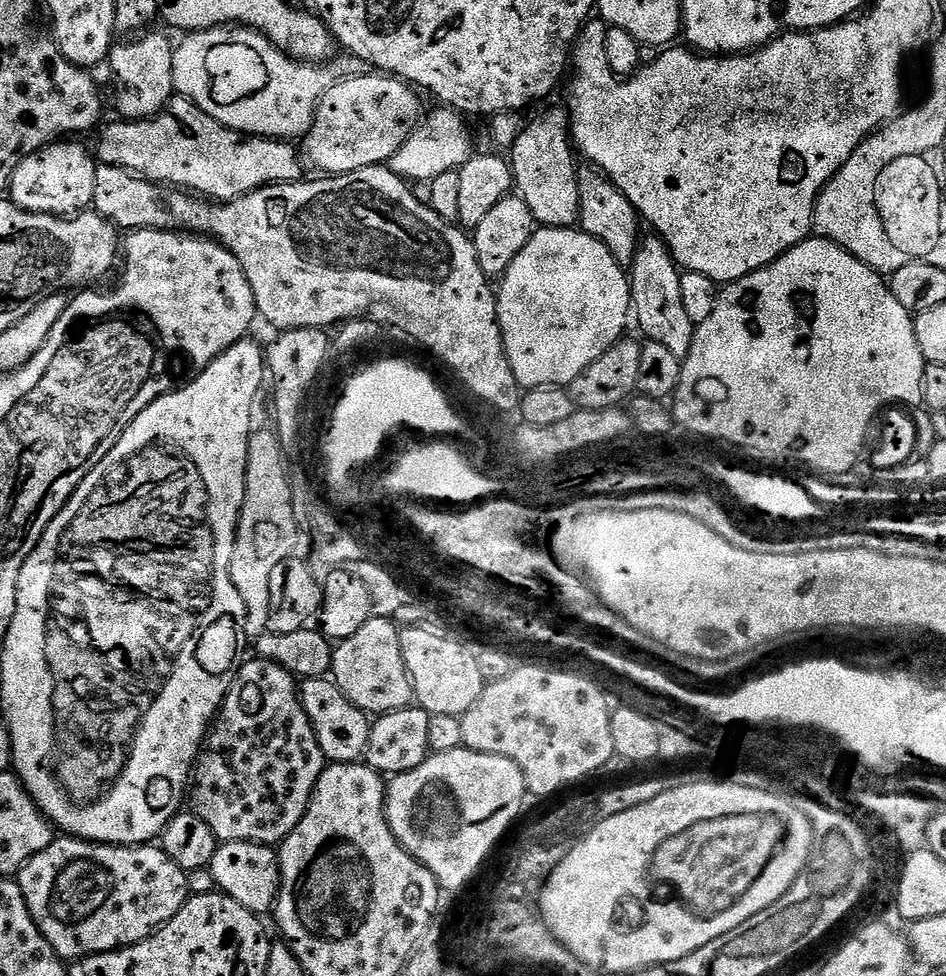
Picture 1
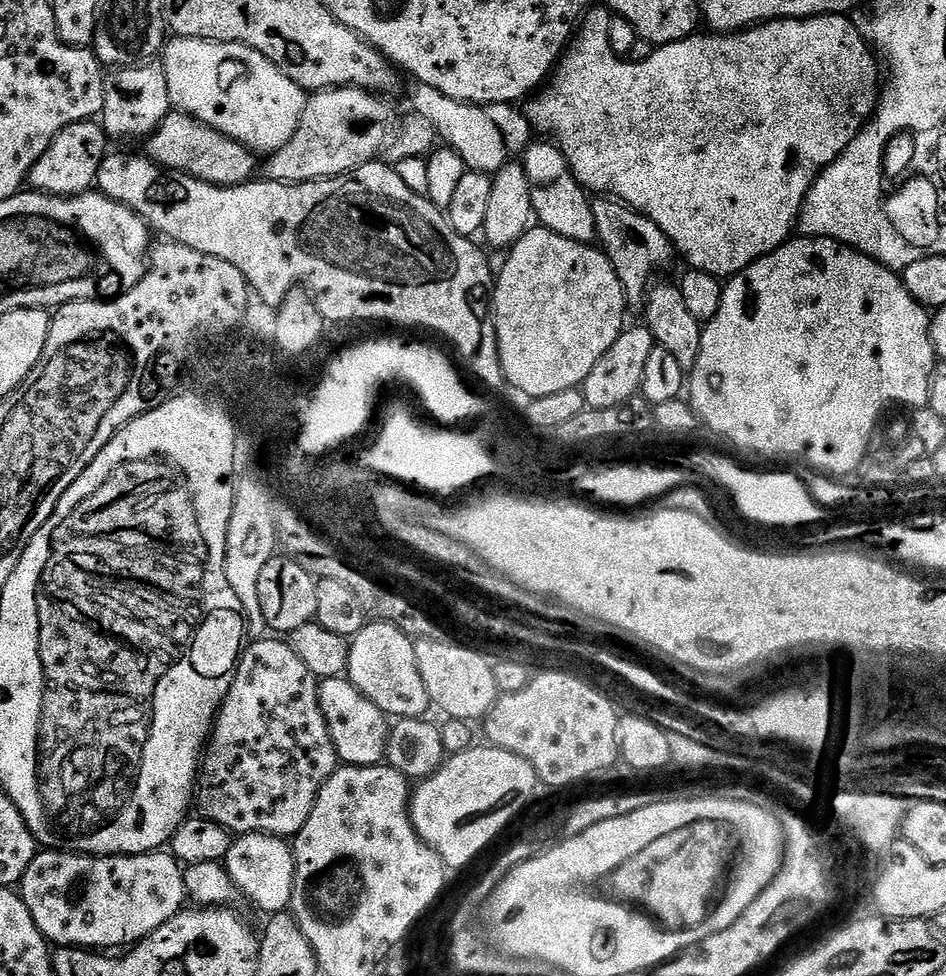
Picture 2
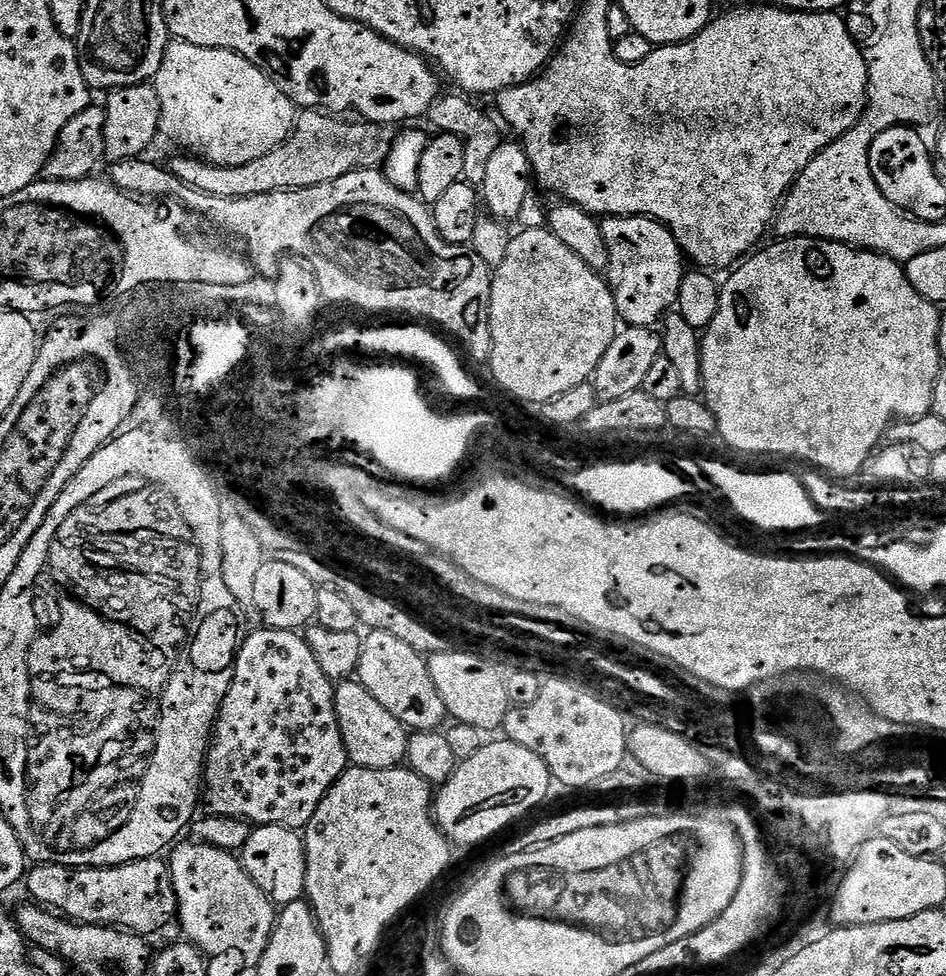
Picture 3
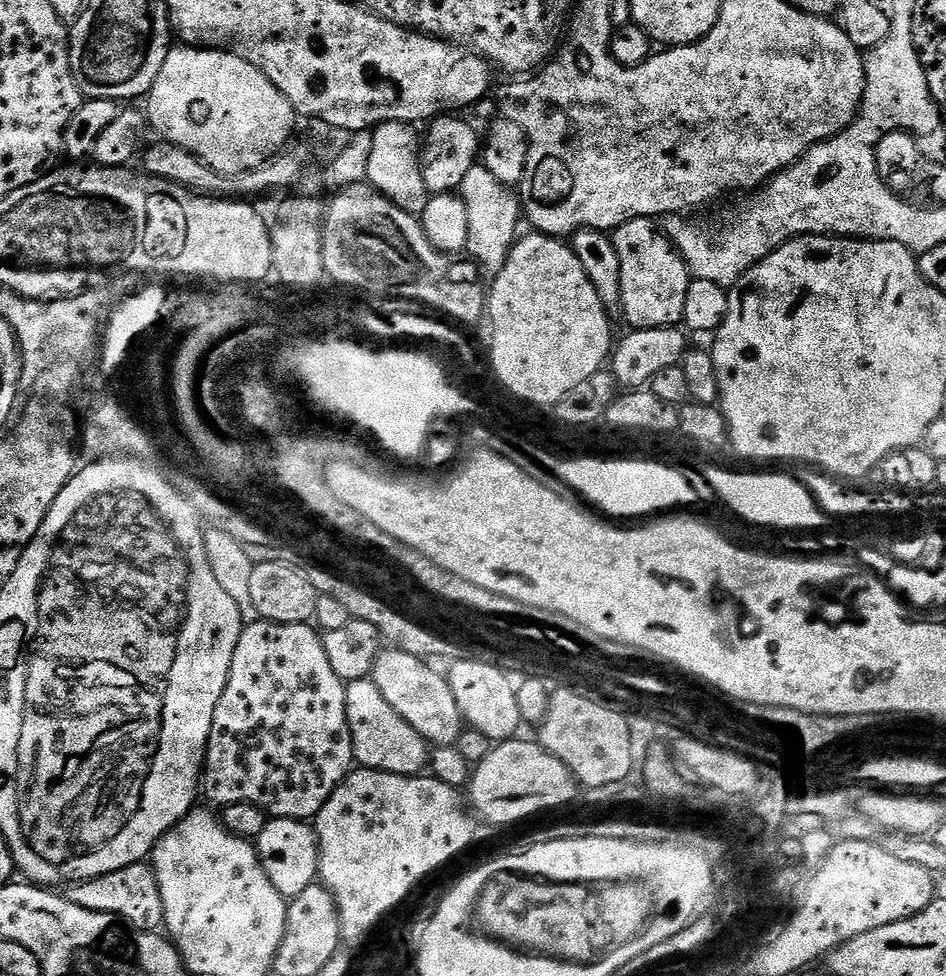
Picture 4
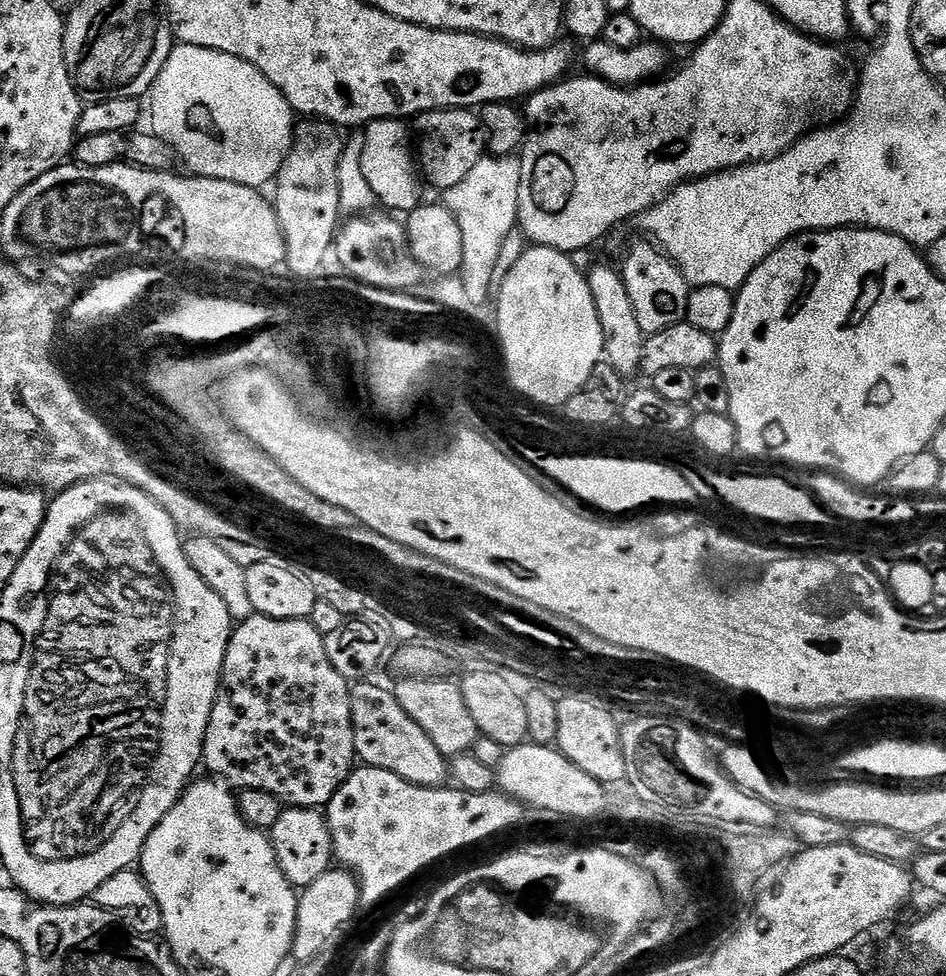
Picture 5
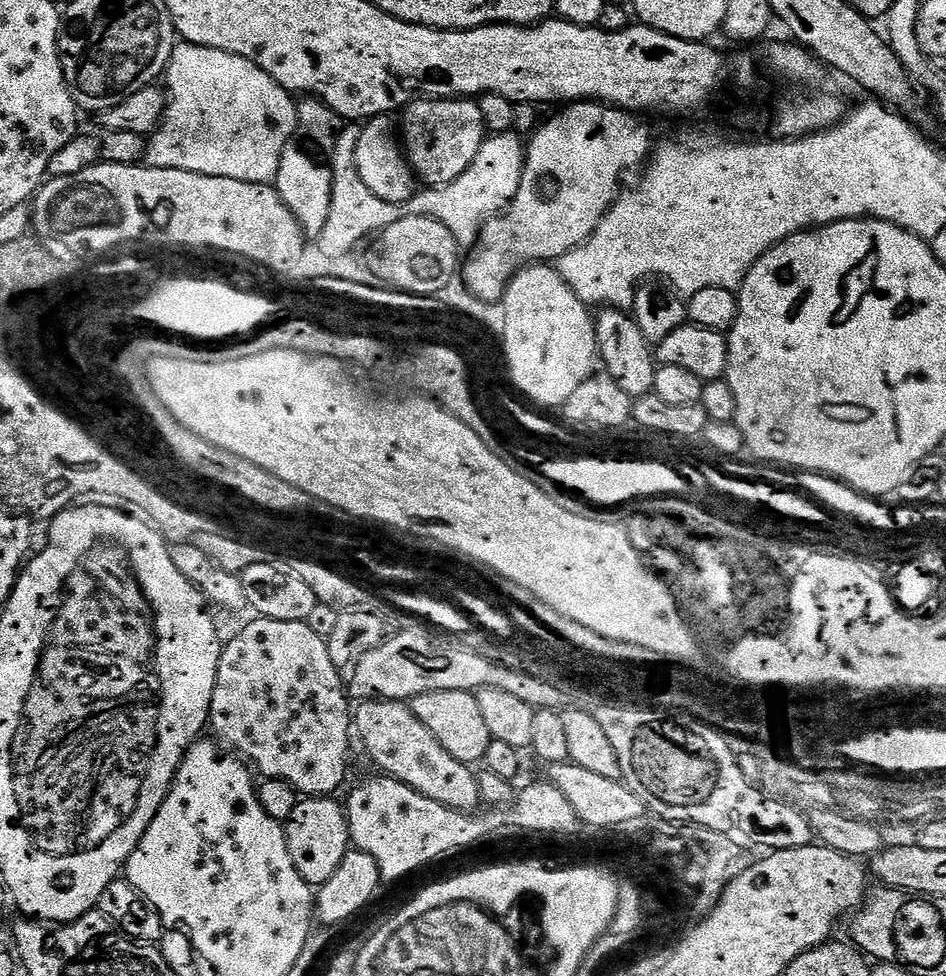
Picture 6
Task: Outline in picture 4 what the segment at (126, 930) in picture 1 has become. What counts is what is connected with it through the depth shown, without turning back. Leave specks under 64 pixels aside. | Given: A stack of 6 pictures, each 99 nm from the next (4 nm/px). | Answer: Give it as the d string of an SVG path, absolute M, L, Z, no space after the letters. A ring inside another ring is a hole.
M144 862L131 864L93 880L81 880L71 885L66 895L69 900L91 912L121 916L125 924L140 928L143 932L155 932L164 923L164 907L162 894L158 890L156 871Z

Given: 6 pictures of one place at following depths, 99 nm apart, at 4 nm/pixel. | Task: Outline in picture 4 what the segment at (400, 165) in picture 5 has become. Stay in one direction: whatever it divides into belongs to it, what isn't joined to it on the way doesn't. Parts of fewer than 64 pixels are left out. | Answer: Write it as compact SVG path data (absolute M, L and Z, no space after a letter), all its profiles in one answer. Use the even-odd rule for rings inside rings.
M388 120L373 129L373 144L367 164L369 185L394 202L402 210L415 216L422 216L432 194L426 190L420 166L420 136L413 125Z

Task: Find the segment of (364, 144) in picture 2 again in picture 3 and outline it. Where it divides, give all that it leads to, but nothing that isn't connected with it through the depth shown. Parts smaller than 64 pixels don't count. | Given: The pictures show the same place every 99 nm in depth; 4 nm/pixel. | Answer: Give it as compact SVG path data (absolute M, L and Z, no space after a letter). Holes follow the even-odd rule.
M304 110L297 115L292 133L278 147L270 150L270 154L262 154L262 158L254 158L254 162L246 162L242 166L218 166L196 154L180 154L184 156L174 157L170 170L186 186L196 188L214 198L250 198L258 194L289 192L292 188L313 188L319 184L334 182L361 163L360 148L352 137L352 128L340 120L343 119L323 110Z

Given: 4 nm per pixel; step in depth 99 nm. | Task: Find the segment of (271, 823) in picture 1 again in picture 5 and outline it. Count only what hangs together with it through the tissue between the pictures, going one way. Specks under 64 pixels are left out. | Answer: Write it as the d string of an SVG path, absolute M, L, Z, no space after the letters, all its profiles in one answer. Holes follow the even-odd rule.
M252 615L248 620L241 620L235 625L232 637L228 639L228 649L224 659L224 675L220 692L214 702L214 710L210 714L210 722L206 726L204 739L203 767L209 768L213 777L236 790L266 790L266 794L274 794L285 805L293 808L323 809L334 798L336 791L344 785L345 778L353 771L356 762L356 747L354 746L353 718L350 714L349 681L342 678L330 666L326 655L324 637L314 629L312 622L307 620L279 620L265 616Z

